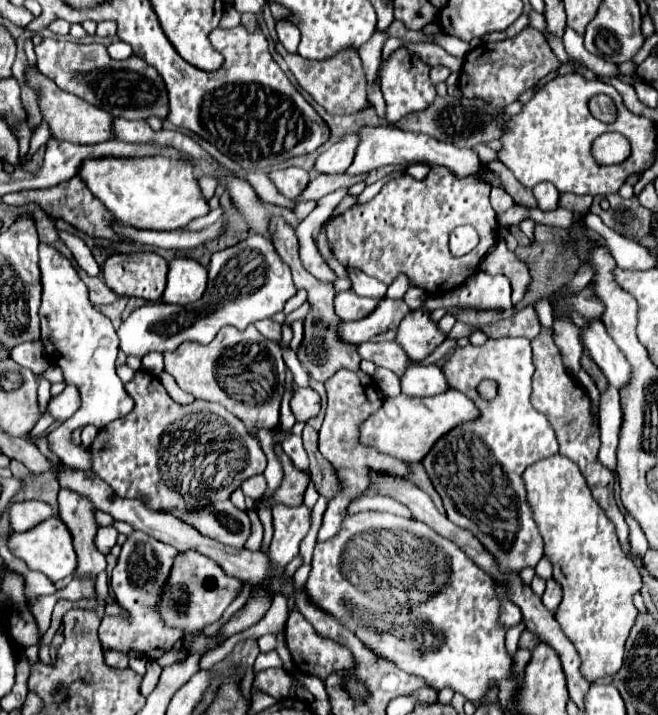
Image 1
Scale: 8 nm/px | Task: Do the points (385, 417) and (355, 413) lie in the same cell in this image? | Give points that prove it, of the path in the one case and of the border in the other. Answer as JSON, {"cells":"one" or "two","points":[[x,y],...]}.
{"cells":"two","points":[[382,401],[382,407],[359,425],[359,441],[364,446],[374,447],[374,450],[390,455],[392,458],[400,459],[408,464]]}

